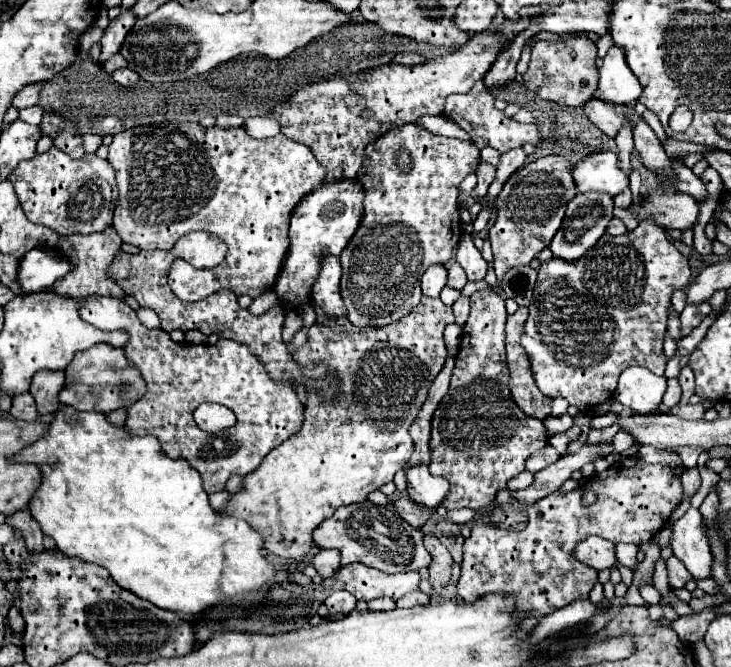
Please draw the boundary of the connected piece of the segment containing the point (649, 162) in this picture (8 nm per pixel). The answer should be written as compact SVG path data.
M643 119L641 125L633 127L633 139L635 139L635 149L641 153L643 165L647 169L651 169L655 175L659 175L657 171L671 173L671 159L665 155L661 141Z

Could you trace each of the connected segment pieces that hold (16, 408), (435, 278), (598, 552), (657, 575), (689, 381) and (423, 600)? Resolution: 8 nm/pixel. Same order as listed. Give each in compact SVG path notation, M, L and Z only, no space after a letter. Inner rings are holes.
M21 393L21 395L13 397L11 415L17 419L23 419L23 421L35 421L37 419L37 409L35 409L35 401L33 401L31 393Z
M431 265L421 277L423 295L429 295L429 297L439 297L441 289L445 285L447 285L447 269L445 269L445 265Z
M587 537L585 541L581 541L575 549L575 557L597 571L609 569L617 563L615 545L603 537Z
M659 559L659 561L655 563L653 585L659 589L661 595L665 595L665 591L669 589L669 583L667 583L667 567L665 567L665 561L663 561L663 559Z
M685 366L679 376L678 381L682 387L682 396L679 405L686 405L689 402L690 397L695 393L695 376L691 368Z
M413 591L413 593L407 593L405 597L397 599L397 607L415 607L415 605L427 605L431 601L431 597L427 593L421 593L421 591Z

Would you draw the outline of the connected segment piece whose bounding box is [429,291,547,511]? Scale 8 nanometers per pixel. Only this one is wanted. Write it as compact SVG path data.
M479 291L471 295L471 315L467 323L463 325L463 335L461 335L461 345L459 353L455 359L455 369L451 375L451 385L449 393L443 397L439 403L433 423L431 423L431 463L429 471L431 475L441 475L445 477L449 485L449 497L445 497L443 507L447 509L483 509L487 507L495 493L499 489L505 489L507 481L521 471L525 471L525 459L541 451L547 445L545 439L545 427L539 419L527 417L511 399L509 393L509 369L505 363L505 301L497 293L489 291Z

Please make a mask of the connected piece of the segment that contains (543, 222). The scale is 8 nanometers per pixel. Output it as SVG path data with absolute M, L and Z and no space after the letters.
M557 155L537 159L509 177L497 197L497 221L489 231L497 279L501 279L511 267L529 265L539 251L549 245L561 227L567 201L573 195L575 183L571 179L571 163Z

